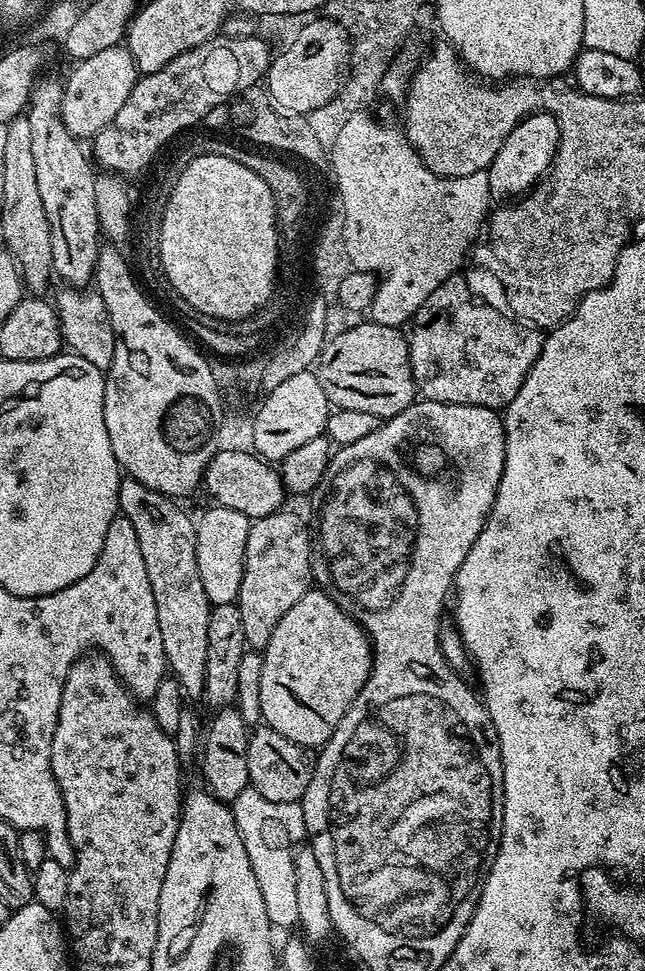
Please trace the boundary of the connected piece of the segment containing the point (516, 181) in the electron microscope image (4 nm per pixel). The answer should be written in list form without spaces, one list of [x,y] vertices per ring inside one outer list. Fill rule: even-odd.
[[[533,111],[522,122],[518,122],[518,126],[514,126],[514,130],[506,134],[502,150],[494,154],[494,162],[490,162],[490,166],[486,169],[493,197],[516,198],[541,183],[542,177],[552,167],[559,141],[558,122],[549,112]]]

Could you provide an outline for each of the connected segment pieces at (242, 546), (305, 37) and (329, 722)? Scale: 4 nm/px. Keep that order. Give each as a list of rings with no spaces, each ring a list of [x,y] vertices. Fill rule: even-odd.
[[[211,506],[201,514],[196,525],[196,553],[198,554],[198,575],[211,604],[235,604],[238,590],[242,590],[242,574],[246,558],[246,538],[250,534],[252,521],[238,510]]]
[[[309,19],[299,29],[295,45],[285,47],[268,66],[267,90],[277,108],[289,114],[309,114],[333,100],[341,88],[342,73],[349,63],[350,41],[335,20],[321,19]]]
[[[310,590],[306,594],[302,594],[302,598],[298,598],[298,602],[294,602],[294,607],[286,611],[278,626],[275,627],[273,637],[270,638],[268,647],[263,650],[262,655],[264,665],[262,666],[262,702],[260,703],[260,715],[263,723],[269,728],[278,730],[278,734],[282,734],[282,738],[290,738],[290,742],[298,742],[302,747],[309,750],[323,748],[326,741],[332,737],[334,730],[338,726],[338,722],[342,722],[346,710],[350,710],[354,698],[358,698],[358,694],[362,690],[366,678],[372,672],[372,642],[368,638],[368,633],[360,627],[358,621],[353,620],[328,595],[319,590]]]

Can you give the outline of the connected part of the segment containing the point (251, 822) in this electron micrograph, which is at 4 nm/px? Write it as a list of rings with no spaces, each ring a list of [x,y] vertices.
[[[248,787],[238,794],[236,800],[231,801],[230,807],[238,834],[242,834],[246,854],[250,854],[250,866],[254,866],[254,878],[258,878],[258,890],[262,890],[262,902],[266,902],[266,914],[273,929],[295,929],[298,925],[298,881],[294,878],[294,854],[306,836],[303,803],[270,802],[270,798],[262,798],[258,790]]]

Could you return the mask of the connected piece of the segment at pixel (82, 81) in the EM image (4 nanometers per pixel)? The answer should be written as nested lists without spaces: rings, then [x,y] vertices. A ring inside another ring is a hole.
[[[117,46],[101,50],[92,57],[79,61],[75,65],[76,68],[69,74],[68,80],[63,81],[64,97],[62,98],[62,122],[66,122],[66,130],[70,130],[70,134],[77,138],[95,138],[96,135],[111,122],[114,114],[118,114],[118,110],[122,110],[122,102],[126,102],[126,98],[130,98],[130,90],[134,90],[138,79],[136,63],[130,55],[127,47]]]

